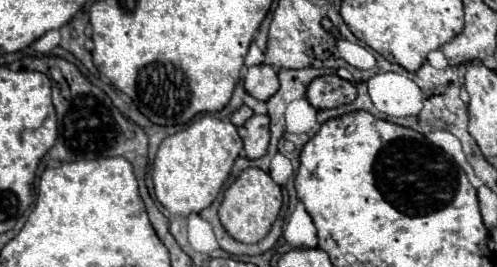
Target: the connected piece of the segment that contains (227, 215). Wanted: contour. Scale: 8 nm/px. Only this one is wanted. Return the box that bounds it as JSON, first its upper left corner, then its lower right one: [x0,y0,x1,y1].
[218,169,284,243]

